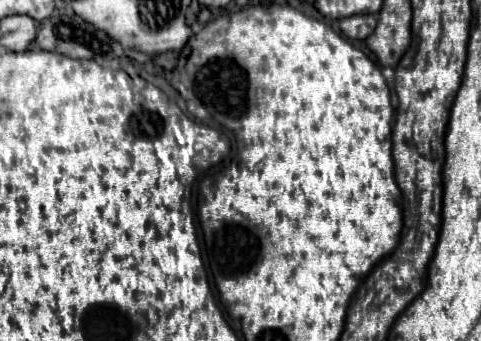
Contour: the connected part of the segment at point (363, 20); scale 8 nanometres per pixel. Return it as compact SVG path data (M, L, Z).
M350 16L350 18L340 20L340 30L348 38L364 40L372 32L372 28L376 28L376 18L374 16Z

